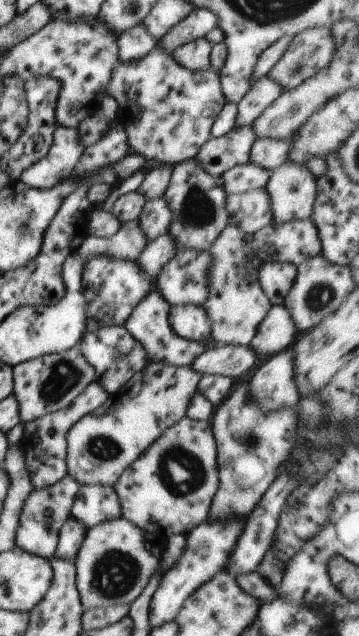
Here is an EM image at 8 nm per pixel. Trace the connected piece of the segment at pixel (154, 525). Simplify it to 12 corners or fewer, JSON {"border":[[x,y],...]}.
{"border":[[209,422],[175,424],[113,486],[162,539],[207,518],[219,488]]}

